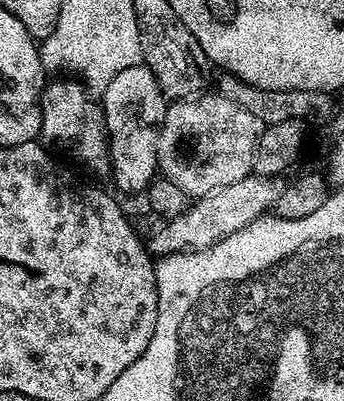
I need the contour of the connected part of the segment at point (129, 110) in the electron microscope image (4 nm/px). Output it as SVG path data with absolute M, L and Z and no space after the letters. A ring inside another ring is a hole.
M143 63L115 75L102 90L101 97L106 137L109 138L110 168L115 183L123 191L144 192L158 172L158 135L168 109L167 99L155 75Z

